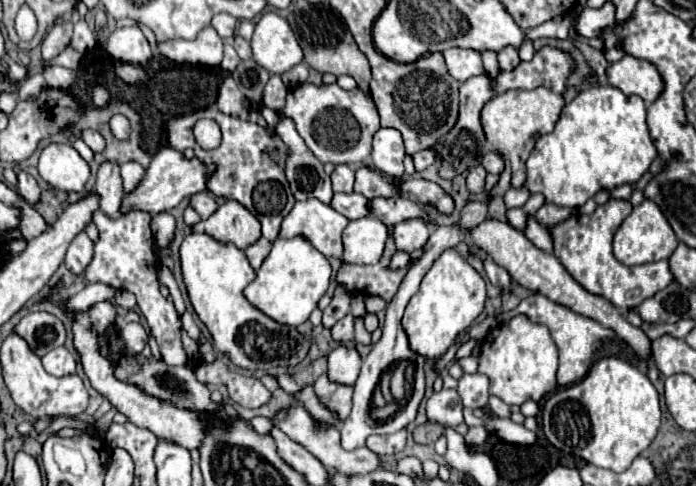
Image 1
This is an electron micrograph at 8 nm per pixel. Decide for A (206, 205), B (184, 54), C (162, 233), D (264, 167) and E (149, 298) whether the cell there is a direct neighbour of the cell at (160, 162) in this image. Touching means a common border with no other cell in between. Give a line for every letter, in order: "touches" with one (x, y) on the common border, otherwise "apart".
A: touches (197, 193)
B: apart
C: touches (160, 212)
D: touches (207, 163)
E: touches (139, 209)

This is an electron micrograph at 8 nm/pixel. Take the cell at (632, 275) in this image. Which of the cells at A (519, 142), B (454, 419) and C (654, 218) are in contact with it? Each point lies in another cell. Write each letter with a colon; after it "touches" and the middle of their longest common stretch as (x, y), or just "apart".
A: apart
B: apart
C: touches (614, 254)

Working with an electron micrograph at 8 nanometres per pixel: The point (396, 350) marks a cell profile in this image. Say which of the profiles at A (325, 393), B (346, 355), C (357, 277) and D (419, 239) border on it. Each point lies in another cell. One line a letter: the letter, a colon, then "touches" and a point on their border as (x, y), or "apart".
A: touches (351, 403)
B: touches (359, 371)
C: touches (399, 285)
D: touches (427, 239)

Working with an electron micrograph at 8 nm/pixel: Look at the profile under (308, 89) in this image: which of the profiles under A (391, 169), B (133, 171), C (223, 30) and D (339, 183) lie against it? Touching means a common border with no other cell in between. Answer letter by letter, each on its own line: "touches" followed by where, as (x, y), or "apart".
A: touches (371, 144)
B: apart
C: apart
D: touches (347, 164)

